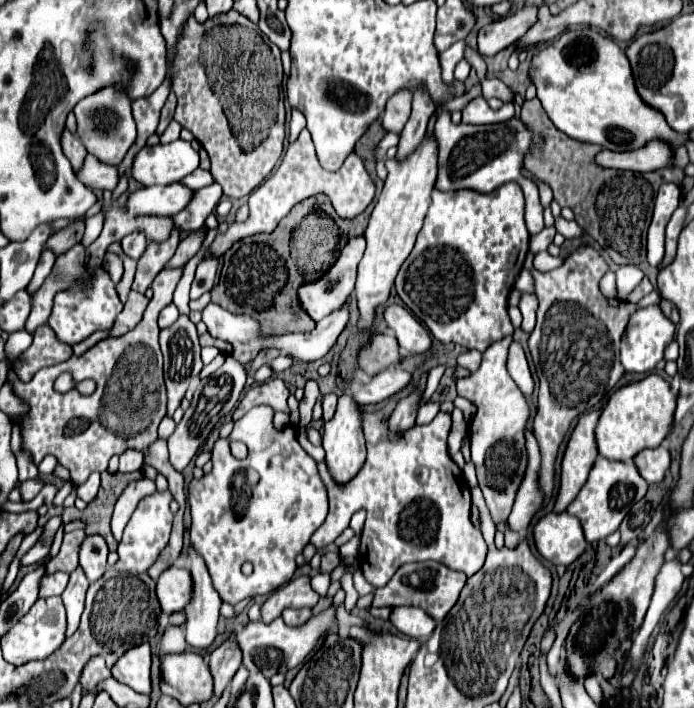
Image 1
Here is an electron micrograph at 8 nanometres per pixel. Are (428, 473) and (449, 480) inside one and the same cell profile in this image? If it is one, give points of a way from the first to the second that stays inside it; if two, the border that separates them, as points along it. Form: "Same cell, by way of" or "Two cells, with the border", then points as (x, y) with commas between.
Same cell, by way of (423, 481)

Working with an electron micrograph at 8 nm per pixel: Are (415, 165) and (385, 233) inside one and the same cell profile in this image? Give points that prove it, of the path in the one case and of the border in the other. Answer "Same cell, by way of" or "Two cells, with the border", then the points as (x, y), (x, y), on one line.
Same cell, by way of (405, 189), (392, 199)

